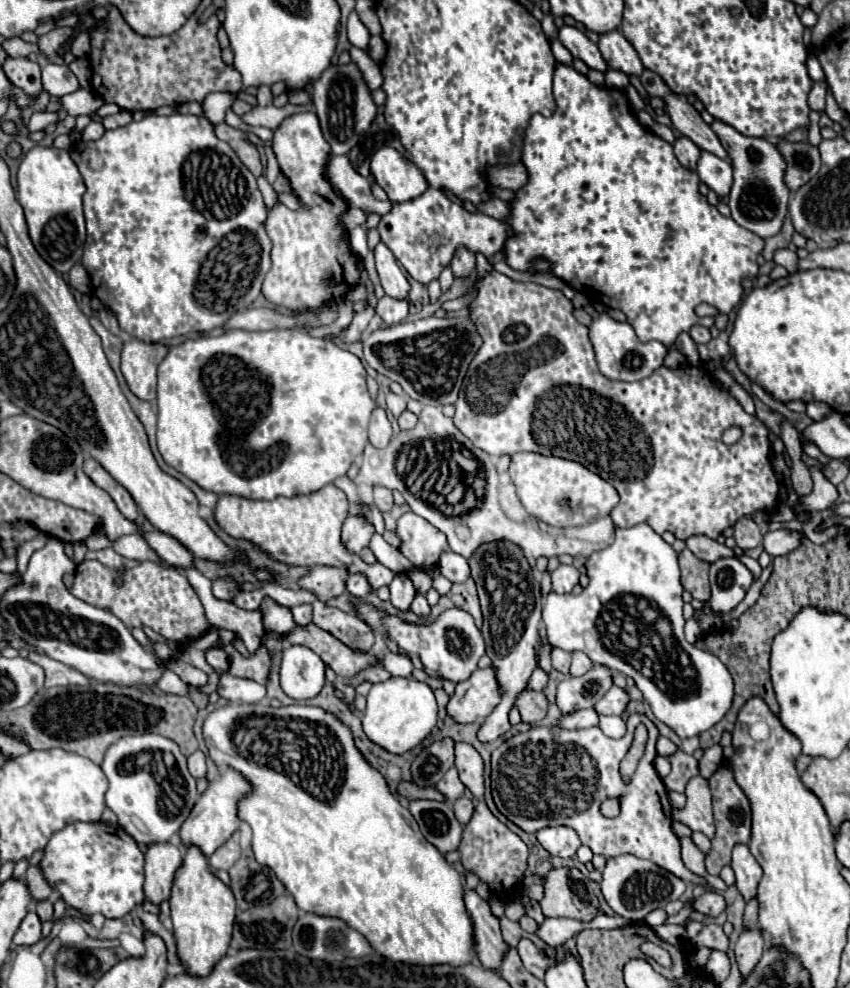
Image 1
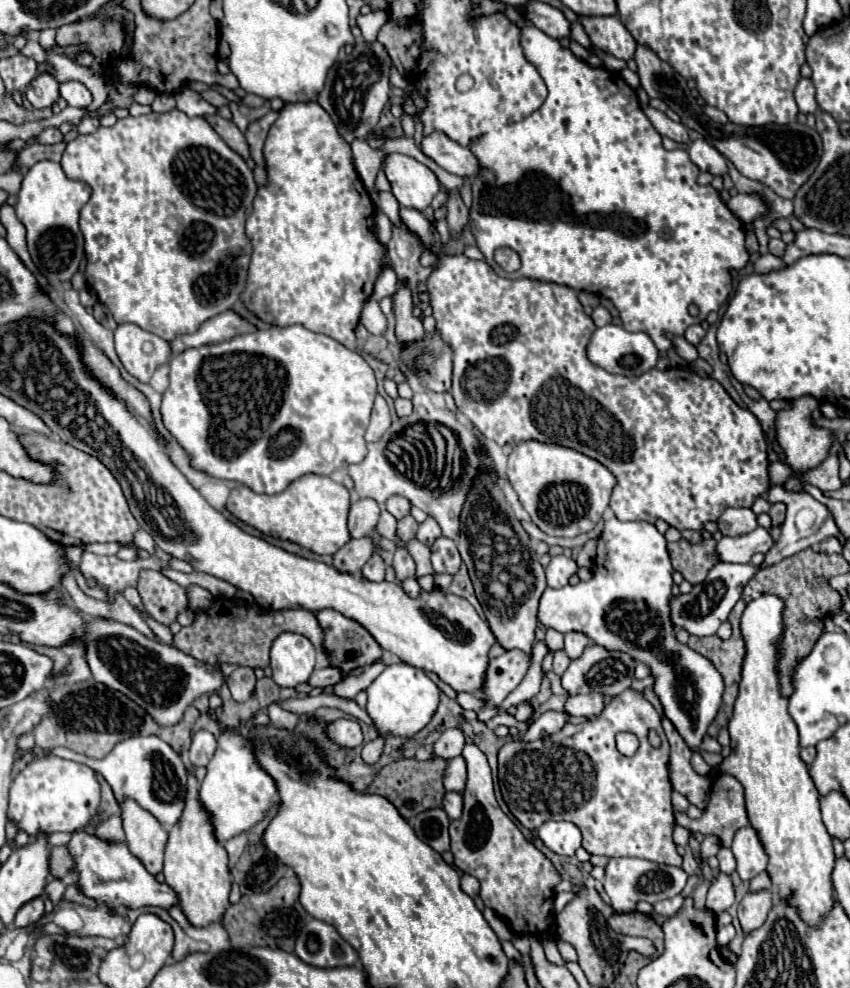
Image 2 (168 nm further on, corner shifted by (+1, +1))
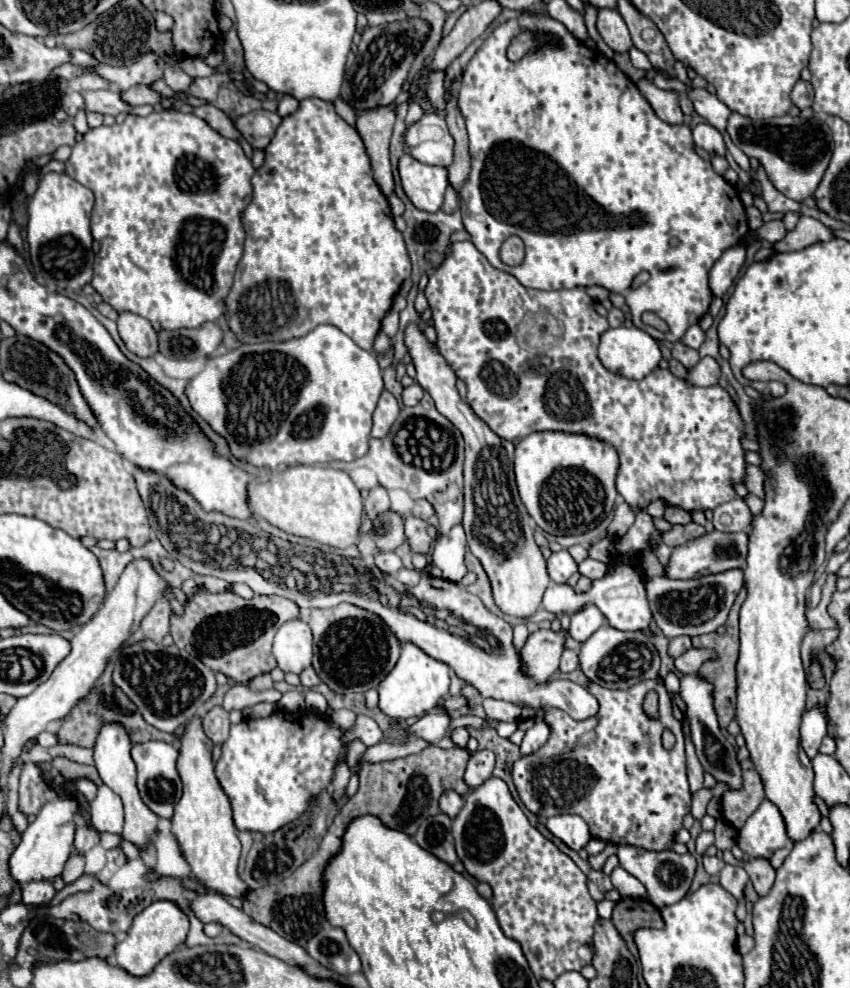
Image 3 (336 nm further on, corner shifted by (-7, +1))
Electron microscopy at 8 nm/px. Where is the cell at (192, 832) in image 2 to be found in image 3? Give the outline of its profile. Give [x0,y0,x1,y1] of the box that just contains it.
[172,716,248,898]

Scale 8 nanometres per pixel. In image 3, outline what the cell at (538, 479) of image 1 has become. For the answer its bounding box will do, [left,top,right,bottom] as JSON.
[514,432,618,536]

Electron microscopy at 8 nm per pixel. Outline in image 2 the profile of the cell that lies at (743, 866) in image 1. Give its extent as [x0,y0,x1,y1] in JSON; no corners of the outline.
[732,826,768,880]

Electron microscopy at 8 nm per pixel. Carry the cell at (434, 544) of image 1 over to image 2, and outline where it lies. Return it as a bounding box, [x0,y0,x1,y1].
[416,518,442,546]

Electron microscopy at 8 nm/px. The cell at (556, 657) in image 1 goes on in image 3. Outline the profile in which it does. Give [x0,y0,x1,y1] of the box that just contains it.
[560,650,578,672]

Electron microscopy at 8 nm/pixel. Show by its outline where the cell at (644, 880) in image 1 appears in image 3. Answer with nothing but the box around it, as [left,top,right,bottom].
[618,846,696,908]

